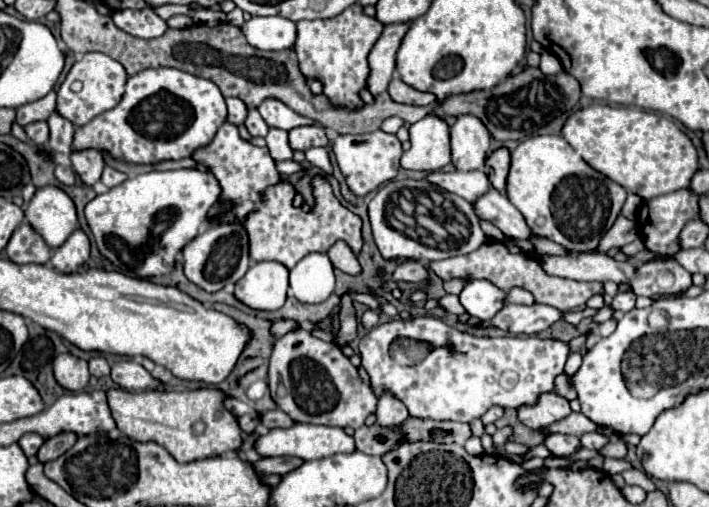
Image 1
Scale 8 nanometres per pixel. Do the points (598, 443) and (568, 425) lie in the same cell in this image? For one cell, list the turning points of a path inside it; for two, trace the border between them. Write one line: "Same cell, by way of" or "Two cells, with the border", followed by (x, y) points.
Two cells, with the border (580, 437), (582, 437), (584, 434), (587, 434), (588, 432), (595, 431), (603, 432), (604, 434), (609, 435)

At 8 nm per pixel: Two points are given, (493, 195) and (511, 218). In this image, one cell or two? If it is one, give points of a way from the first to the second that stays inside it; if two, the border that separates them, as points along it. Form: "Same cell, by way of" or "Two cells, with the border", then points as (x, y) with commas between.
Same cell, by way of (505, 208)

